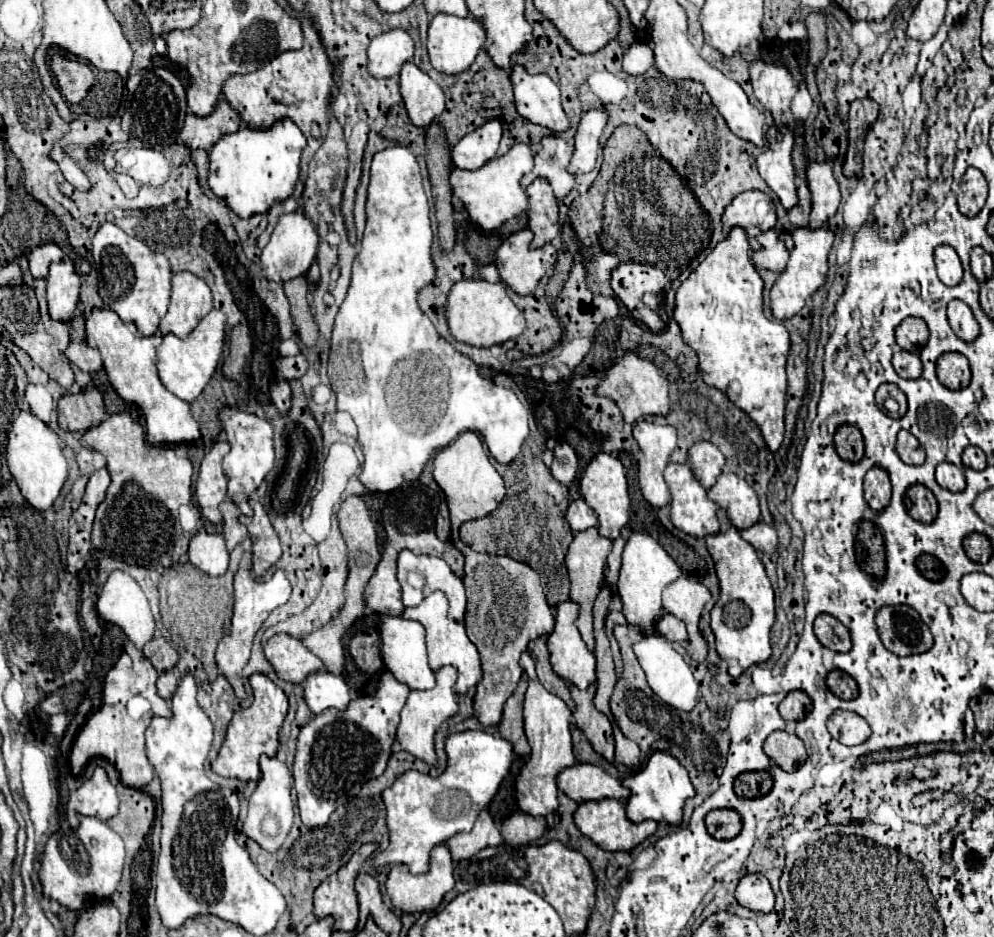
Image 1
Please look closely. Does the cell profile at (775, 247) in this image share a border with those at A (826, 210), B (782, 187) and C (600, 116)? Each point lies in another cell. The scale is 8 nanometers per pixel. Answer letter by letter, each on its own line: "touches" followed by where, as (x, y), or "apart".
A: apart
B: apart
C: apart

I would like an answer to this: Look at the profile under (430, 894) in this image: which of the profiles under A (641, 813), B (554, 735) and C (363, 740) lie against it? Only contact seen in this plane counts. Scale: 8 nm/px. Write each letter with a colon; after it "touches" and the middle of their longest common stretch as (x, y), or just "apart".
A: apart
B: apart
C: apart

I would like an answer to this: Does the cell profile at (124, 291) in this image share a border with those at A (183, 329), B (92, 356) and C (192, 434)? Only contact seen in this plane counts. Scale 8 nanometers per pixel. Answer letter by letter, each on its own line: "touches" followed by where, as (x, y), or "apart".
A: touches (168, 304)
B: apart
C: touches (129, 322)

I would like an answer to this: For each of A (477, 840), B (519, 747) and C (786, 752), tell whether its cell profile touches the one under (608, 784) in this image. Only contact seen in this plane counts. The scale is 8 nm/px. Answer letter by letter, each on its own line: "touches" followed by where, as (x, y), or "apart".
A: apart
B: apart
C: apart

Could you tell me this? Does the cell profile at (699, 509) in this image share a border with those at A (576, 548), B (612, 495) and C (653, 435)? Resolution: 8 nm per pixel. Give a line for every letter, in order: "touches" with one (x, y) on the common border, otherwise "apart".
A: apart
B: apart
C: touches (666, 484)

